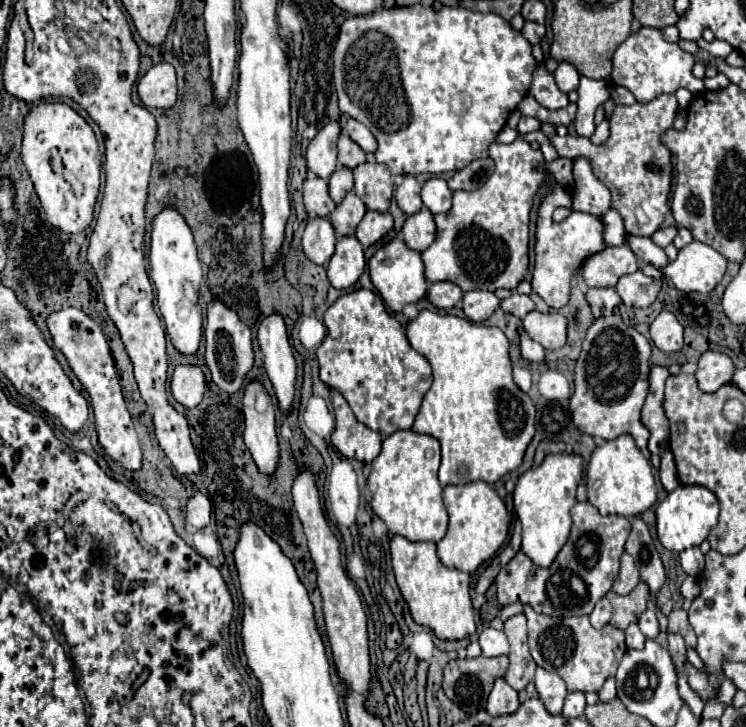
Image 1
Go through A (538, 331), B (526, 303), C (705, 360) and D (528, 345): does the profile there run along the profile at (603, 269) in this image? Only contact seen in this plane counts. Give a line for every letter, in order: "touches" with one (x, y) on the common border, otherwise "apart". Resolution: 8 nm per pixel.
A: apart
B: apart
C: apart
D: apart

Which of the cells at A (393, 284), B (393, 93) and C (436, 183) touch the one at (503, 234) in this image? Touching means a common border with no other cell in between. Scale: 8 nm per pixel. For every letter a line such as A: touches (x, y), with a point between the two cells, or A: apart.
A: touches (424, 268)
B: touches (489, 146)
C: touches (449, 208)

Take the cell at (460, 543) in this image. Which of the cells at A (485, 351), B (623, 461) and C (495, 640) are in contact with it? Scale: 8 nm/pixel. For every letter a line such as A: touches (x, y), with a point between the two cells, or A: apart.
A: touches (469, 482)
B: apart
C: apart

